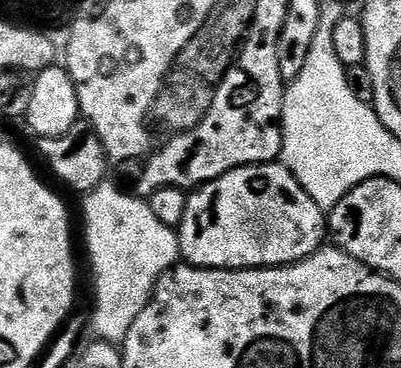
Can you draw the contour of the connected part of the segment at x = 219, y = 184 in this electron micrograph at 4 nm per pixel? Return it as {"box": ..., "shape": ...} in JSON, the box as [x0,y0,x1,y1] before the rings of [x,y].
{"box":[178,162,328,271],"shape":[[[281,162],[253,163],[250,167],[237,167],[220,178],[204,183],[201,187],[189,192],[190,200],[188,209],[184,209],[184,221],[178,226],[178,250],[181,258],[192,267],[209,267],[216,271],[245,271],[247,267],[285,267],[287,263],[298,263],[301,259],[307,259],[313,251],[323,246],[328,235],[328,219],[321,207],[308,197],[308,193],[296,181],[296,177]]]}

